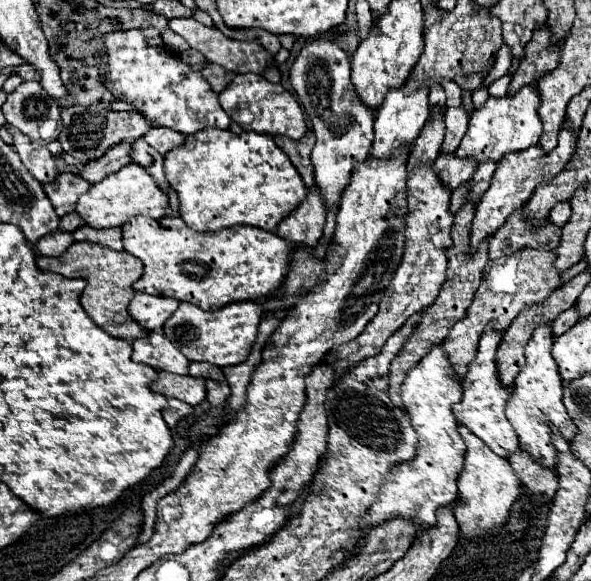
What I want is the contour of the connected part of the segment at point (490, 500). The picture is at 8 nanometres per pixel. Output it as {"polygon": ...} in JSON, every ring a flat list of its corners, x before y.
{"polygon":[[464,425,458,427,458,433,466,443,466,455,464,467,458,475,458,491,462,495,462,503,454,509,454,517,460,525,462,535,482,535,484,531,492,531,506,523,510,507,520,493,520,479,516,477,508,459,492,453,492,449]]}

